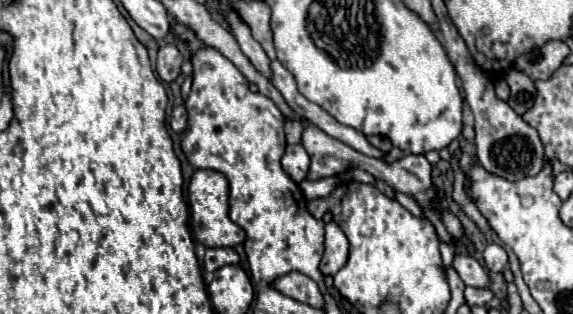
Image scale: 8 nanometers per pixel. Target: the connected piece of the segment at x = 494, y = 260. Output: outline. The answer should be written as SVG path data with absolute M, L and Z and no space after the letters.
M488 244L486 246L484 260L486 260L486 266L488 266L490 272L502 272L508 264L508 256L506 256L504 248L498 246L498 244Z

